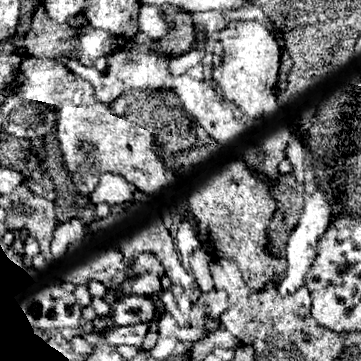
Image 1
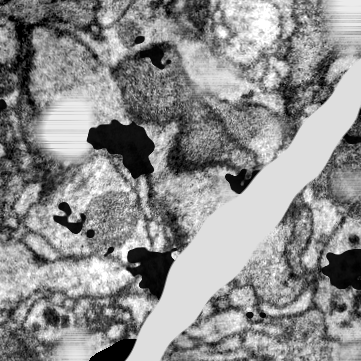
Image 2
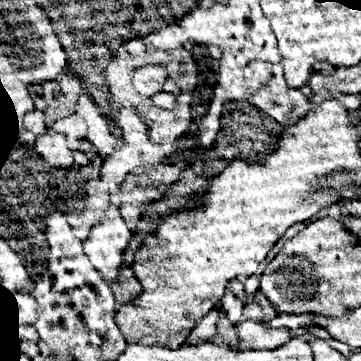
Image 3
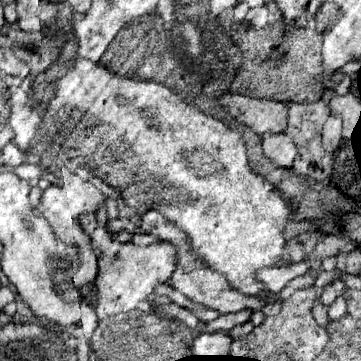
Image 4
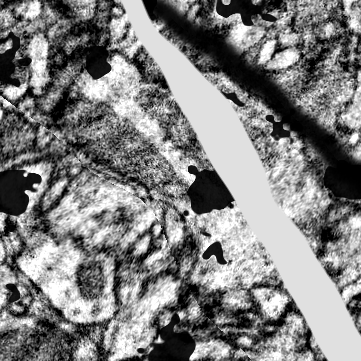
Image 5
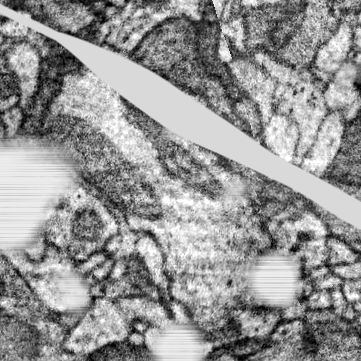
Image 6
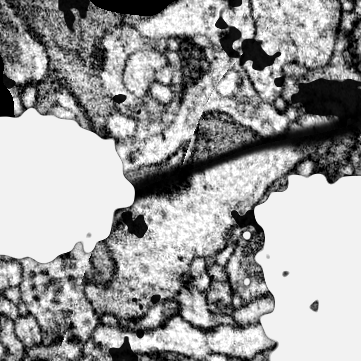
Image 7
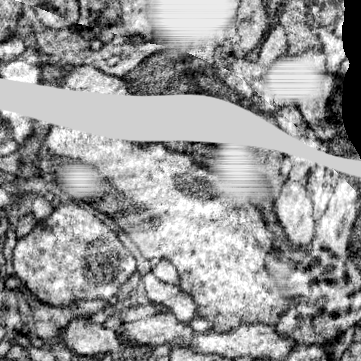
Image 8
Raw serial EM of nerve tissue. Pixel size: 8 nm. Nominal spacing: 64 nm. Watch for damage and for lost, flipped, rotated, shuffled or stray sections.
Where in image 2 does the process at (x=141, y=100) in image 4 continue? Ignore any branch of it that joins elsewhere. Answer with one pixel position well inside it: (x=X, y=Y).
(x=71, y=91)

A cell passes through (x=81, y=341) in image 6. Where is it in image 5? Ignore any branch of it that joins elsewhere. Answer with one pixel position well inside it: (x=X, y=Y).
(x=129, y=335)

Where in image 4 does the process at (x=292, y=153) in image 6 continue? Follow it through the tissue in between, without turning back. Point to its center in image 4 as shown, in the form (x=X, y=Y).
(x=280, y=150)

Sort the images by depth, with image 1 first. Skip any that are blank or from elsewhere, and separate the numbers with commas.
1, 2, 7, 3, 8, 6, 5, 4

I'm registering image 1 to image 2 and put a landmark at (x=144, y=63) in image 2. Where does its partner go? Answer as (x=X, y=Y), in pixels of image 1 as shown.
(x=147, y=97)

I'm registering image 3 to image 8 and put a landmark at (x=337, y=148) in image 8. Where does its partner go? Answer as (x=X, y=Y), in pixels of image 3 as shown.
(x=28, y=209)

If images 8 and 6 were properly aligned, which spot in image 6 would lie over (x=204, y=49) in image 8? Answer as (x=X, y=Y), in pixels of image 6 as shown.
(x=230, y=16)

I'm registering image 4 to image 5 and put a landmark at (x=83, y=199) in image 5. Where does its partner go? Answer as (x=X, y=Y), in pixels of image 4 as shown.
(x=51, y=210)

